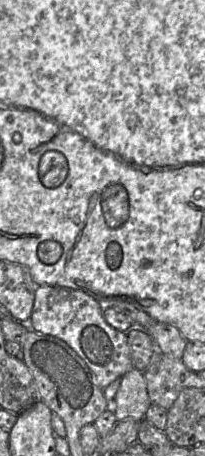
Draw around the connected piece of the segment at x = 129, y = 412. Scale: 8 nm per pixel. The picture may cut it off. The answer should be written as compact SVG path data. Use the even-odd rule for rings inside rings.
M132 368L121 377L120 386L110 408L117 421L133 419L141 421L151 405L142 371Z

